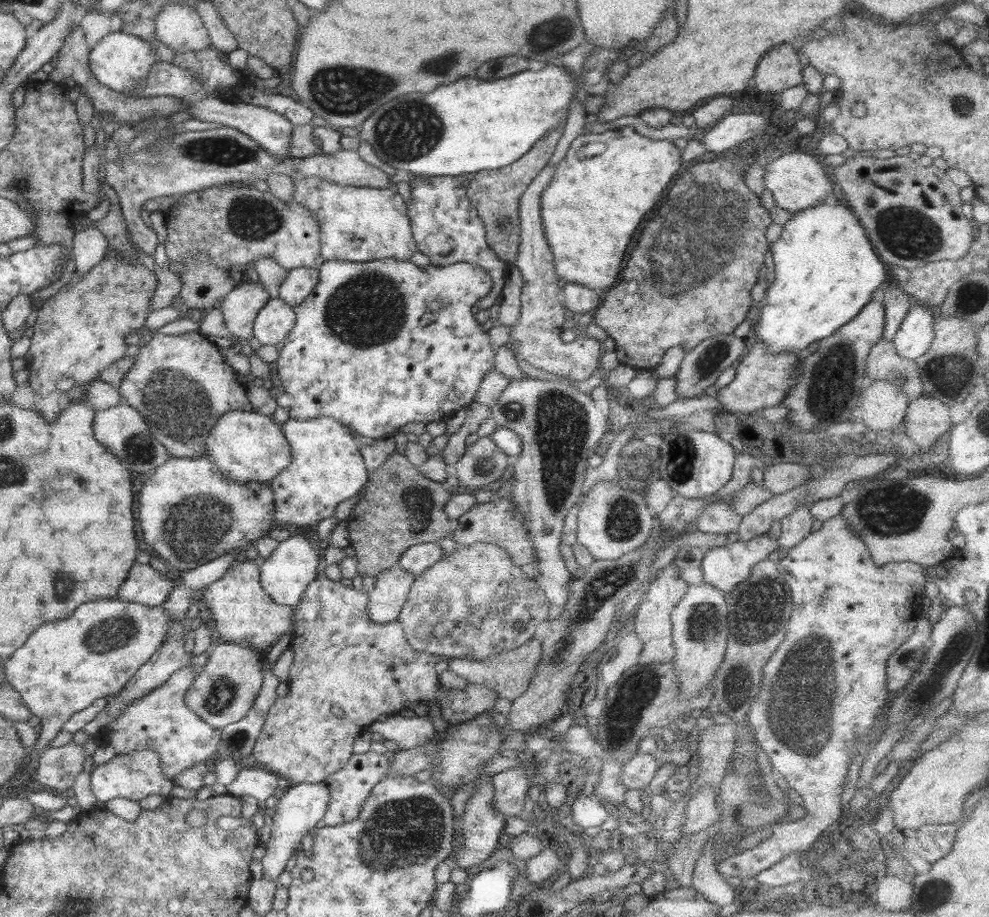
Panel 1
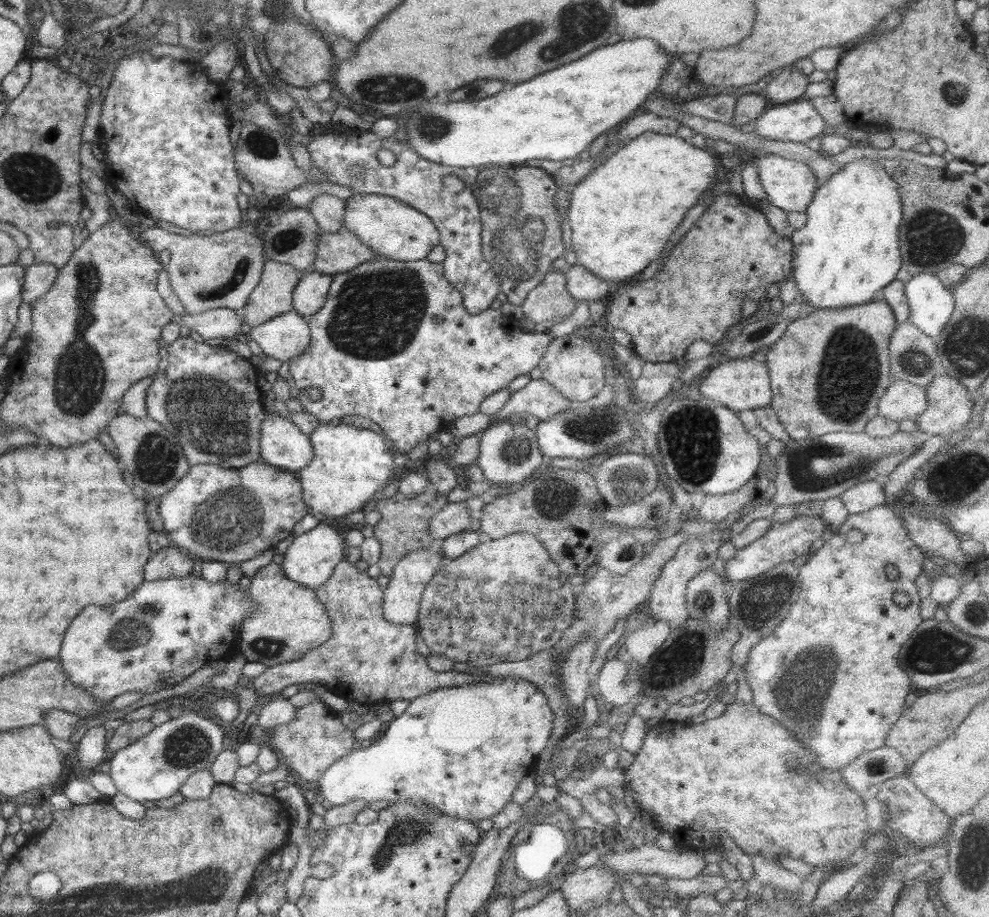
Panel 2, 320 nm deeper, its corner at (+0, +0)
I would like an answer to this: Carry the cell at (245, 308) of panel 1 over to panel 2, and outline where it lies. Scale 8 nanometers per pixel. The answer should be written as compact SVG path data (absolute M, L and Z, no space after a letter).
M265 259L263 273L249 301L241 311L246 328L268 322L293 309L293 290L302 273L291 264Z

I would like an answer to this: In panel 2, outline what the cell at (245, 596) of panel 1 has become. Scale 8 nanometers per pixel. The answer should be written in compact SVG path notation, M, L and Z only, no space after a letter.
M271 562L251 579L248 592L255 602L255 610L241 624L238 643L239 653L244 654L247 662L276 666L298 660L311 649L330 641L333 635L331 618L319 596L312 589L288 578L282 565Z

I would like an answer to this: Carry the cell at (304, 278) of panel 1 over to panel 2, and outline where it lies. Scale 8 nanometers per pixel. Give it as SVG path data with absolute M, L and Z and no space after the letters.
M314 270L304 272L293 290L293 308L305 318L324 306L333 277Z

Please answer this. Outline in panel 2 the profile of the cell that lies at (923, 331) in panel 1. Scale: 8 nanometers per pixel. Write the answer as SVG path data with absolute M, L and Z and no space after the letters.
M920 273L911 275L905 293L910 307L908 321L934 340L939 338L955 309L952 290L936 275Z

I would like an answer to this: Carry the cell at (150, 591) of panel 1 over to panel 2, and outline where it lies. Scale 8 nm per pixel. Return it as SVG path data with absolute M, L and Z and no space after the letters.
M169 544L150 557L144 568L144 581L157 581L191 574L193 557L178 546Z

